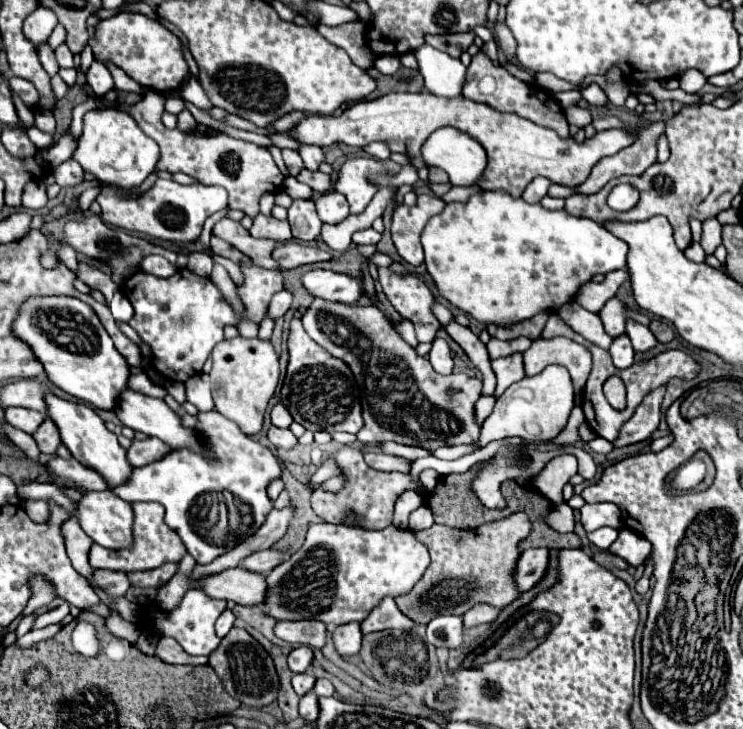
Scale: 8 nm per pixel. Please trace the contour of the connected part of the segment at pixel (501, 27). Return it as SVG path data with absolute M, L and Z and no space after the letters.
M496 23L495 24L496 34L501 45L504 54L508 58L513 58L516 53L517 42L509 30L506 23Z

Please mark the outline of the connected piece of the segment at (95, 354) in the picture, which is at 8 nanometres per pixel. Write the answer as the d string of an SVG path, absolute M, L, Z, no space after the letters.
M71 296L27 298L13 322L15 338L23 340L43 364L47 378L63 392L97 408L113 410L115 400L127 388L129 366L115 350L93 308Z

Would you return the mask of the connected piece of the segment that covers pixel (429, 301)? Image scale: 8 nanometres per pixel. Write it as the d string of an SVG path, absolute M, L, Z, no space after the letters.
M377 268L377 272L385 296L405 320L413 322L419 342L433 342L441 324L431 312L435 298L429 286L413 274L393 274L387 268Z

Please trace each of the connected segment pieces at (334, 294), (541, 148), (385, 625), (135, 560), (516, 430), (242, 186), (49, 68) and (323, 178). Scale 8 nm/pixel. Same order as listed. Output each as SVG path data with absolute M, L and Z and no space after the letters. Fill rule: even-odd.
M311 270L301 276L301 282L309 294L329 302L353 304L363 296L359 280L331 270Z
M419 92L419 94L387 94L375 100L361 100L357 104L353 104L351 108L347 108L341 116L317 116L317 114L307 114L297 126L293 126L289 130L289 134L301 142L301 144L315 144L321 148L333 146L333 144L347 144L347 146L355 146L355 148L365 148L371 142L385 142L389 146L391 152L403 152L405 146L405 154L407 158L413 162L413 166L419 170L425 166L423 158L421 158L421 146L425 142L425 138L429 138L429 134L433 134L437 128L443 126L453 126L465 134L469 134L471 138L475 138L487 152L487 168L485 174L481 174L481 182L477 182L479 188L483 190L507 190L509 194L513 194L513 198L519 198L525 190L525 186L537 178L543 176L547 180L551 180L553 184L561 184L561 186L579 186L591 172L591 168L603 158L603 156L613 156L619 150L627 148L627 130L625 128L615 128L615 130L605 130L605 132L597 132L593 138L587 138L585 142L577 142L573 138L561 138L555 130L549 130L545 126L537 126L517 114L503 114L497 112L493 108L489 108L487 104L477 104L471 102L467 98L437 98L429 92Z
M385 598L379 606L371 610L371 614L361 622L363 634L379 632L379 630L391 630L391 608L397 608L393 598Z
M135 502L131 504L135 512L133 520L133 546L125 550L107 550L99 544L91 546L89 562L93 568L107 568L107 570L121 570L121 572L137 572L137 570L153 570L165 562L179 562L187 548L183 546L181 538L163 522L163 506L157 502Z
M547 366L541 374L527 376L505 390L505 394L497 400L491 416L485 420L479 440L473 444L477 448L483 448L493 440L509 436L519 436L527 442L549 442L557 438L559 432L567 426L573 406L575 406L575 392L569 372L563 366Z
M147 90L143 94L143 100L131 108L117 106L121 110L127 110L133 118L137 118L137 124L141 130L151 136L159 148L161 148L161 160L157 162L157 170L167 170L167 172L183 172L201 184L207 186L223 186L229 194L229 208L231 210L241 210L247 216L255 218L259 214L259 198L265 192L275 192L279 186L283 186L283 174L279 172L271 152L267 148L261 148L251 142L235 140L225 134L217 136L197 136L193 132L185 134L181 130L167 130L161 124L161 114L163 114L165 98L153 90Z
M45 44L45 46L39 46L39 62L41 62L41 66L45 68L45 72L47 72L51 78L57 74L59 66L57 66L55 54L53 54L53 50L49 48L49 44Z
M301 170L301 174L297 176L297 180L299 182L303 182L303 184L307 184L307 186L311 186L315 192L329 192L329 190L333 190L333 180L331 180L331 176L329 174L323 174L323 172L311 172L311 170Z

